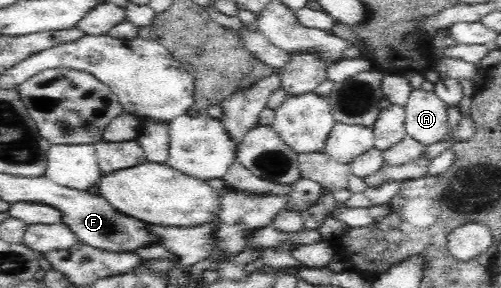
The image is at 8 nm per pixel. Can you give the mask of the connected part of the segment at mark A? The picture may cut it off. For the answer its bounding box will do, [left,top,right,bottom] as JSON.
[404,88,448,146]

